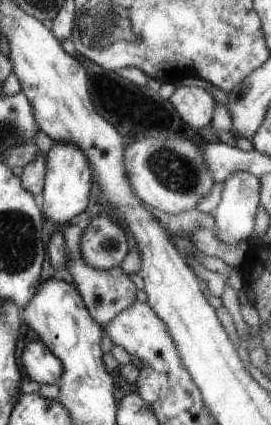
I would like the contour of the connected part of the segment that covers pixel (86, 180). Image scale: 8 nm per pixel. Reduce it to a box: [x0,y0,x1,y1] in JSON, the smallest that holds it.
[40,143,92,225]

